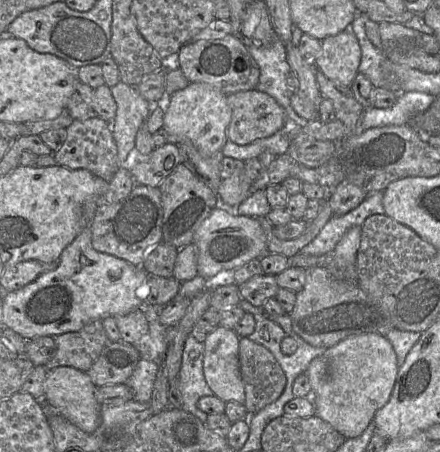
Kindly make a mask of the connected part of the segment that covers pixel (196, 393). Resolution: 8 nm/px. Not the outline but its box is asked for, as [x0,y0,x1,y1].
[177,334,214,422]

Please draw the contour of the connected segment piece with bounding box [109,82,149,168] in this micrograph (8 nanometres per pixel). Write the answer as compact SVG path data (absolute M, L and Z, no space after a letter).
M123 82L110 89L117 104L117 111L109 124L118 150L120 168L135 147L135 137L139 128L149 116L149 102L142 97L136 87Z

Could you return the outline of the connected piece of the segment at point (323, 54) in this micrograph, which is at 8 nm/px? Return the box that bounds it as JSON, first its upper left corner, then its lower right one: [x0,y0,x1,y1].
[315,24,361,87]

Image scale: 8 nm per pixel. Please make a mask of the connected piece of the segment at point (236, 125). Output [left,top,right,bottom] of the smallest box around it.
[226,91,287,145]

